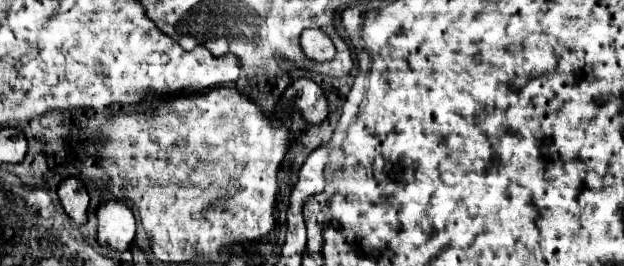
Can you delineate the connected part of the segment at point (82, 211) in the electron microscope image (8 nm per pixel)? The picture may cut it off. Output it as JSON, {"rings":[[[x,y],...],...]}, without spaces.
{"rings":[[[76,176],[64,178],[58,186],[58,196],[60,196],[60,202],[62,202],[66,214],[76,224],[84,224],[86,222],[86,208],[88,208],[90,198],[88,198],[86,186],[82,184],[82,180],[76,178]]]}

